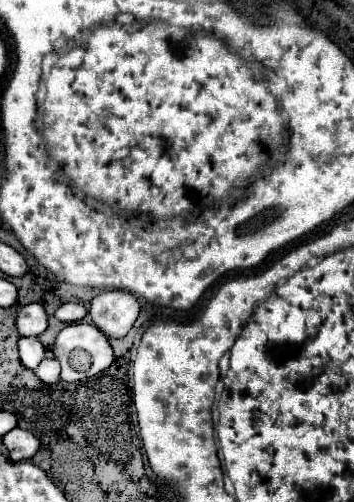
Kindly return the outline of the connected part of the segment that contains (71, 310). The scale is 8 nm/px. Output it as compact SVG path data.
M63 303L55 313L55 317L65 323L81 321L85 315L87 315L87 307L83 307L81 303Z

